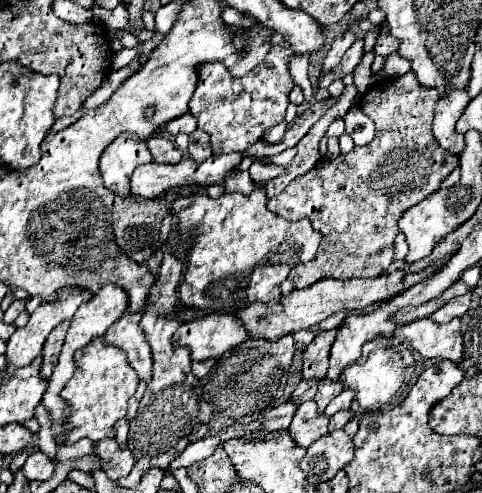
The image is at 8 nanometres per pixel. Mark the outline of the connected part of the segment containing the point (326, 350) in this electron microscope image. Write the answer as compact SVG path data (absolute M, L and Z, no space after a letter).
M338 328L329 331L321 331L316 338L304 348L304 368L302 376L306 380L310 378L326 378L326 368L329 366L330 349L336 337Z

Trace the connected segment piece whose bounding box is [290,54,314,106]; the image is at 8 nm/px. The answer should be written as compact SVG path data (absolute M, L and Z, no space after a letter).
M302 54L302 56L292 56L290 60L290 74L294 78L294 82L302 88L304 92L304 106L308 106L312 102L312 86L310 86L310 80L308 80L308 56Z

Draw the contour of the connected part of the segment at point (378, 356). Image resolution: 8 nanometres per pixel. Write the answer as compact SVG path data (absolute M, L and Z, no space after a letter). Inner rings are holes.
M380 338L378 346L370 352L370 356L364 362L356 362L344 370L344 386L352 388L356 392L356 400L362 410L380 410L386 404L392 404L394 398L398 396L400 386L404 384L404 368L406 362L402 362L402 356L392 350L392 346L404 346L408 344L402 338ZM368 366L368 368L366 368Z

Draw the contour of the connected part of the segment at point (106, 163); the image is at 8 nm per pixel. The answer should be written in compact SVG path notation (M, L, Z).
M120 134L100 158L100 172L104 186L118 196L130 194L130 176L136 166L152 162L150 150L144 140L138 140L134 134Z

